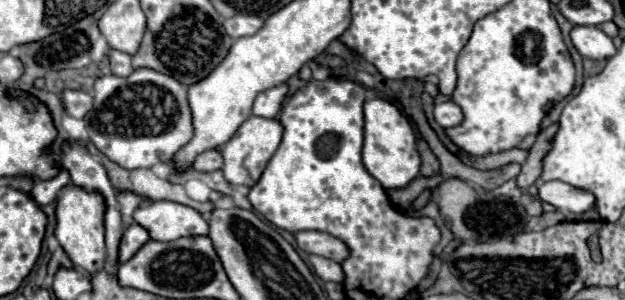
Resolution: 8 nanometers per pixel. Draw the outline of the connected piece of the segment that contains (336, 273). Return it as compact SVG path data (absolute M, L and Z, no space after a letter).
M310 255L310 265L314 267L316 275L322 281L334 281L334 283L342 283L344 275L340 271L340 263L326 259L326 257L318 257L318 255Z

